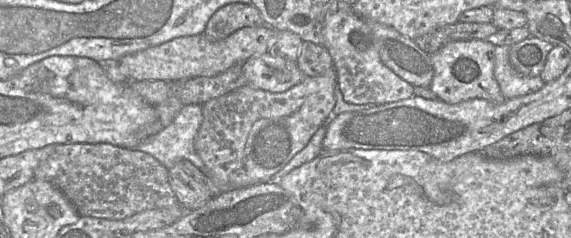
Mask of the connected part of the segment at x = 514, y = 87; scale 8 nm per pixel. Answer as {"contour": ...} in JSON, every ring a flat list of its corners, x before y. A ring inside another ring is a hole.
{"contour":[[510,46,495,47,494,76,504,98,511,99,539,91,546,84,540,76,527,77,516,72,509,60]]}

